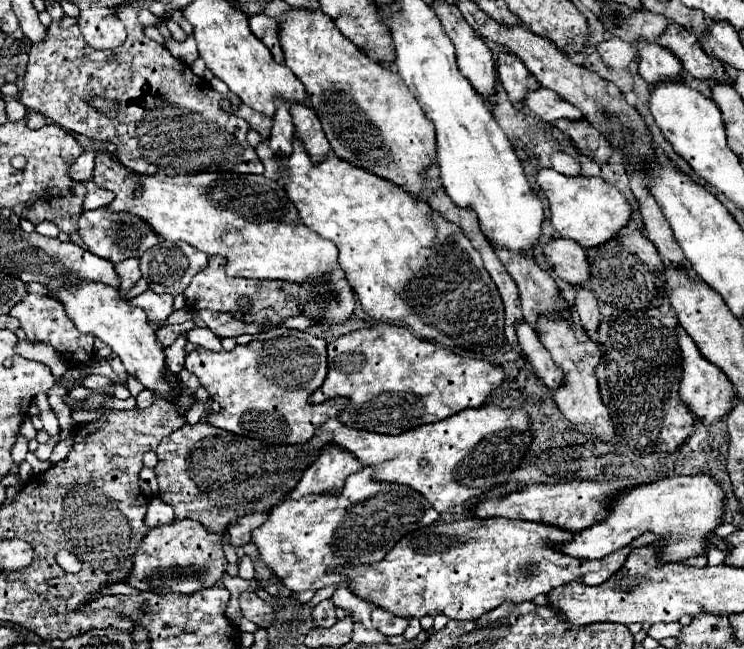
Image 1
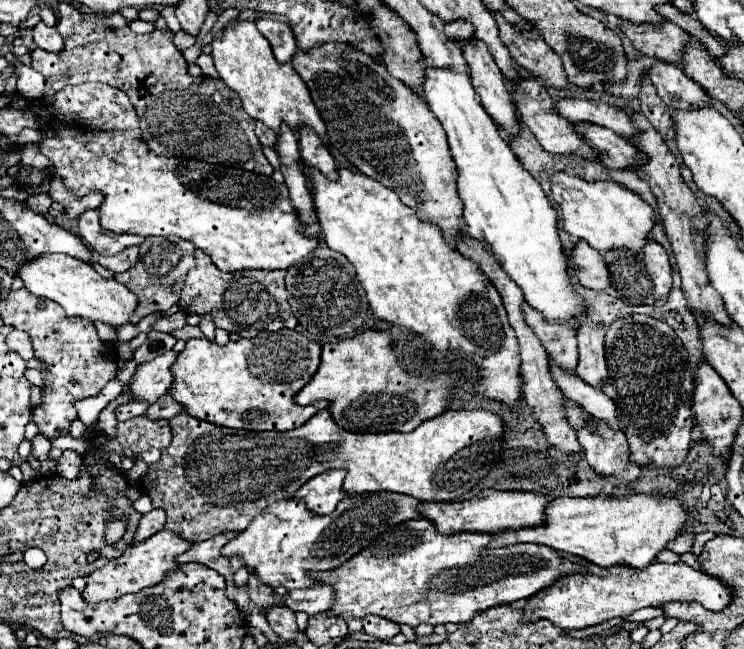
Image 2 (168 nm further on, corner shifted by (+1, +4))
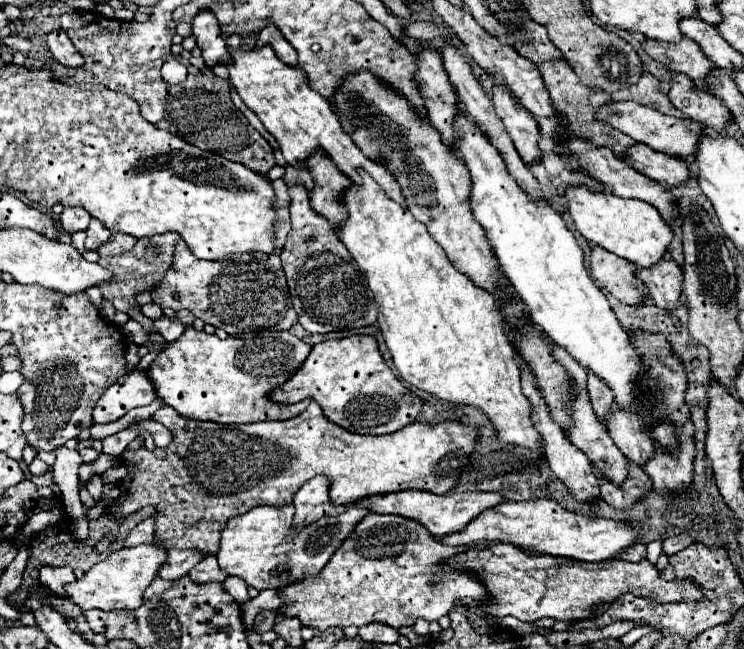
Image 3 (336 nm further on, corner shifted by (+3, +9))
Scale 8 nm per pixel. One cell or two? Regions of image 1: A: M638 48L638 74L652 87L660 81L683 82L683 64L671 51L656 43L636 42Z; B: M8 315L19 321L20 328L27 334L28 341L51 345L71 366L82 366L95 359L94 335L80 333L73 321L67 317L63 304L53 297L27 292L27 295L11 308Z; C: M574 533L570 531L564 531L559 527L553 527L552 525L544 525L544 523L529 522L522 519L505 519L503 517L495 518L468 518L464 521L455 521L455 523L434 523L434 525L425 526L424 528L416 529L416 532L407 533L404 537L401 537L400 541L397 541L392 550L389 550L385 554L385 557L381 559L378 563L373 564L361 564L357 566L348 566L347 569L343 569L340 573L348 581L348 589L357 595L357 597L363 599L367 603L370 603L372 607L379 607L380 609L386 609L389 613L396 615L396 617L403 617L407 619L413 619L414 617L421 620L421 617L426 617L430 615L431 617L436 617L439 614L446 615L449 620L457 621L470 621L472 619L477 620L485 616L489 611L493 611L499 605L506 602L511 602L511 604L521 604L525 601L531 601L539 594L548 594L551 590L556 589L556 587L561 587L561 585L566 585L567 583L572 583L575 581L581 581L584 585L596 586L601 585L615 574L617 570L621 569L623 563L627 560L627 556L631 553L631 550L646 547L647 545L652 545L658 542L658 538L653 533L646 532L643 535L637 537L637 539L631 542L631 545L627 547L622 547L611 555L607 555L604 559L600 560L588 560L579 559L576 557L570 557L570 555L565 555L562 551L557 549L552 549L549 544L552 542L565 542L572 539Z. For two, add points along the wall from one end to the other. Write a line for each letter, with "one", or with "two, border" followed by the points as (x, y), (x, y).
A: one
B: one
C: one

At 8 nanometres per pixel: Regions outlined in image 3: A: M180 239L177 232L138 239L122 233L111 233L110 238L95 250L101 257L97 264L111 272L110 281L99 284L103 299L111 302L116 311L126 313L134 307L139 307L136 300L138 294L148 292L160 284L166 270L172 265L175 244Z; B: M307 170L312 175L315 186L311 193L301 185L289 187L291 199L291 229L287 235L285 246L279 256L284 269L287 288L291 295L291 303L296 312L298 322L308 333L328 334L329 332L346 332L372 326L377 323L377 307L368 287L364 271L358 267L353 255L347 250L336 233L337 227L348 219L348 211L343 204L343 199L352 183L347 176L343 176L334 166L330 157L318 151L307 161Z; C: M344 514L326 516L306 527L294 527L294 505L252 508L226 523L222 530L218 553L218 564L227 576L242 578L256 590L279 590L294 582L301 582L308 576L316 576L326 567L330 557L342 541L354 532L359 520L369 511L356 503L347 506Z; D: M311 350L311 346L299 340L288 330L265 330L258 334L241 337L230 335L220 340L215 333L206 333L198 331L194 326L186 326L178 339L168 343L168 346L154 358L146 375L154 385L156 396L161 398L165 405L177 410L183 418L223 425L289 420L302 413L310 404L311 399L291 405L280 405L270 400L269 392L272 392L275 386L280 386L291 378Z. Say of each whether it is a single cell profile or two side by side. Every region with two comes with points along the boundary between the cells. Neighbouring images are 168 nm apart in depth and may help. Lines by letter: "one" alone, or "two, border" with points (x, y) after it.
A: two, border (137, 239), (127, 251), (117, 255), (101, 257)
B: two, border (309, 194), (309, 205), (336, 227)
C: one
D: one

